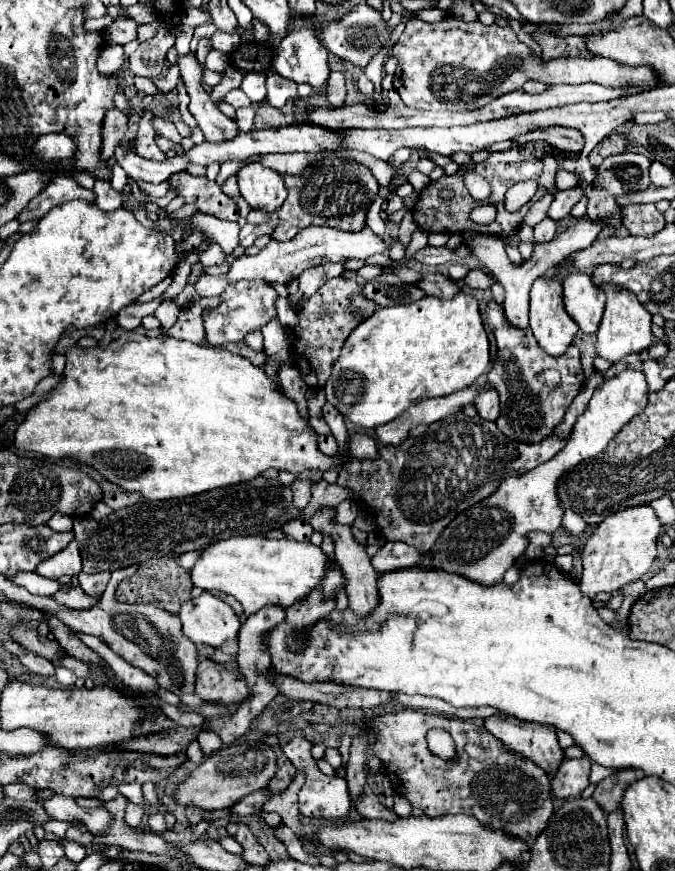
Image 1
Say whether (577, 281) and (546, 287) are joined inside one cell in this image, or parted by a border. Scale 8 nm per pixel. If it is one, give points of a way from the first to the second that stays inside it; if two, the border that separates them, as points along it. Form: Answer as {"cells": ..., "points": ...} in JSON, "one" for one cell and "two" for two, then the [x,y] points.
{"cells":"two","points":[[560,280],[563,286],[563,303],[566,312],[568,312],[568,314],[570,314],[570,316],[574,319],[574,322],[578,324],[579,331]]}

